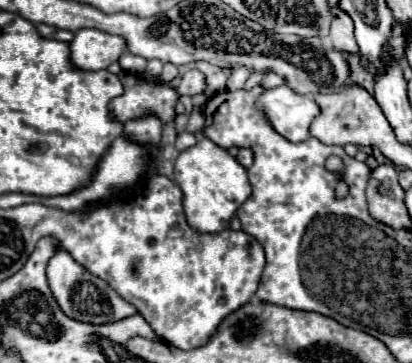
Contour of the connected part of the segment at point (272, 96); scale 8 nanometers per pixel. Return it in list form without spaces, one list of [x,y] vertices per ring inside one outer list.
[[[287,85],[265,91],[257,101],[257,109],[265,111],[277,133],[293,143],[309,137],[309,125],[321,111],[309,95],[299,95]]]

